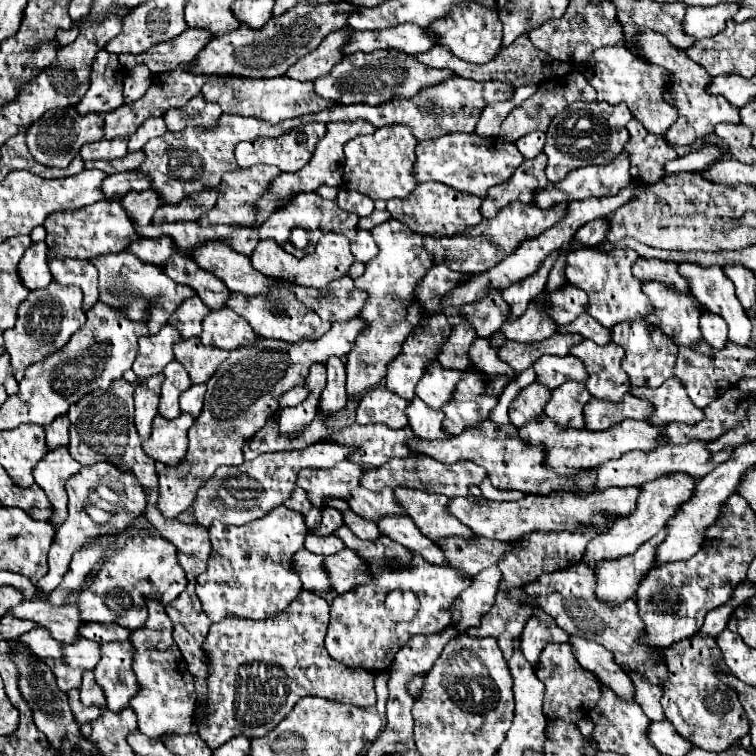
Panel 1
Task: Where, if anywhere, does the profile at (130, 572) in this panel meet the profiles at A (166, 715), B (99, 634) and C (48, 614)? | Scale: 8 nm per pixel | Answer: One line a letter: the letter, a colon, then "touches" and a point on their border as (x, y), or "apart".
A: touches (147, 609)
B: touches (108, 622)
C: touches (78, 613)

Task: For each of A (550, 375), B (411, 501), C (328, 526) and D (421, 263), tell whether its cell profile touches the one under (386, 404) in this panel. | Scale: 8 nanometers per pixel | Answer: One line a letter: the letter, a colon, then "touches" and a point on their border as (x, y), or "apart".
A: apart
B: apart
C: apart
D: touches (370, 389)

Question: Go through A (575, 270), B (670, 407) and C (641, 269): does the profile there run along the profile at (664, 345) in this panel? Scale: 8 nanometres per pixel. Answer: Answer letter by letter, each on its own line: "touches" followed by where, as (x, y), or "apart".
A: touches (626, 320)
B: touches (652, 387)
C: apart

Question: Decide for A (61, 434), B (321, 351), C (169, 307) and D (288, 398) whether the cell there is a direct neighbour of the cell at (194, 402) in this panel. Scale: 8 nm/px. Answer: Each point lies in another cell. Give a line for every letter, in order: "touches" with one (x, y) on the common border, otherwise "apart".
A: apart
B: touches (203, 401)
C: apart
D: apart

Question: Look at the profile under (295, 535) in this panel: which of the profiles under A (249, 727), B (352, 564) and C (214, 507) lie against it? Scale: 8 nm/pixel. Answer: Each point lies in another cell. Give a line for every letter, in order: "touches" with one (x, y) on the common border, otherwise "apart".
A: touches (259, 619)
B: apart
C: touches (243, 523)

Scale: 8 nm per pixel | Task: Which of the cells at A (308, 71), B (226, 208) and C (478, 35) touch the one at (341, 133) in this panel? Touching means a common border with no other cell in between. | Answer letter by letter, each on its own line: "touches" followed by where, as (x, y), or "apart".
A: apart
B: touches (260, 196)
C: apart

